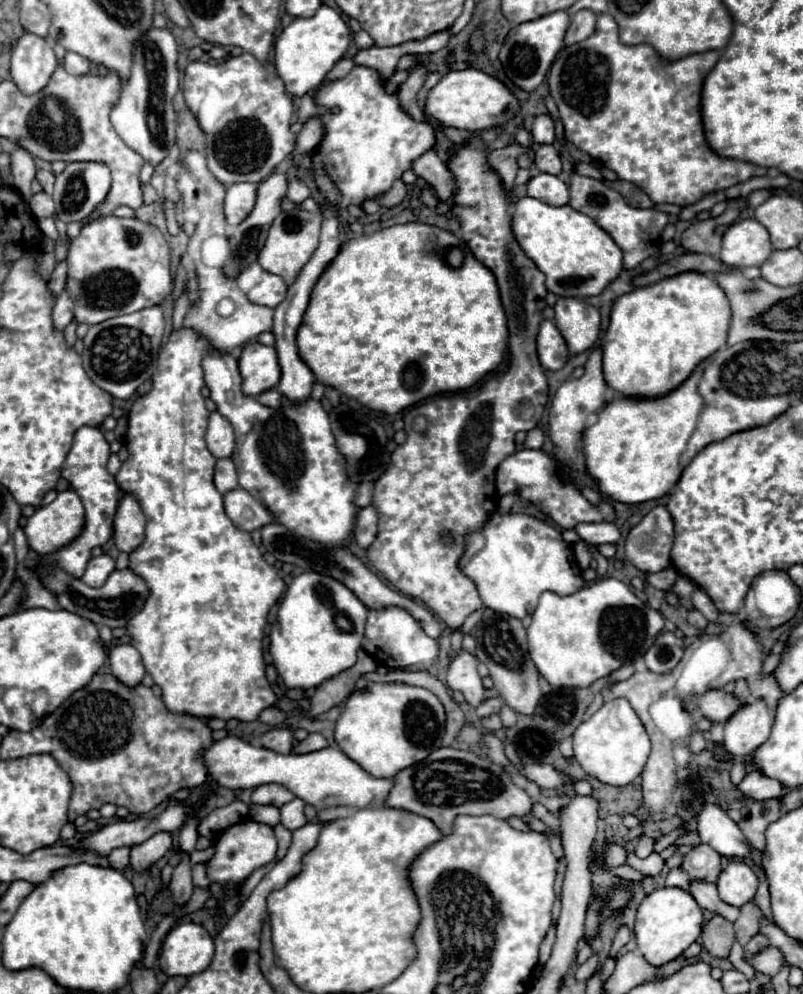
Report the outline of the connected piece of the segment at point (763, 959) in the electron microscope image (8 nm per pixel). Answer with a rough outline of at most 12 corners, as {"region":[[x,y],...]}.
{"region":[[768,945],[746,961],[756,973],[774,977],[786,959]]}

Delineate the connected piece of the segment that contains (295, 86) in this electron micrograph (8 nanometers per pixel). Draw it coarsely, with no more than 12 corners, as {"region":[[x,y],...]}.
{"region":[[322,5],[276,41],[292,97],[314,91],[344,57],[350,29]]}

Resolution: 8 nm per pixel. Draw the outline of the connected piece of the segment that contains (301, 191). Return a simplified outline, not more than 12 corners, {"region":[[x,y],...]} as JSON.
{"region":[[292,179],[286,197],[302,203],[310,197],[310,187],[300,179]]}

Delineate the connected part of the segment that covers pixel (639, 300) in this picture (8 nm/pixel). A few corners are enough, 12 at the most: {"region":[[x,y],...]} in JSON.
{"region":[[684,271],[612,305],[604,379],[660,397],[726,343],[728,299]]}

